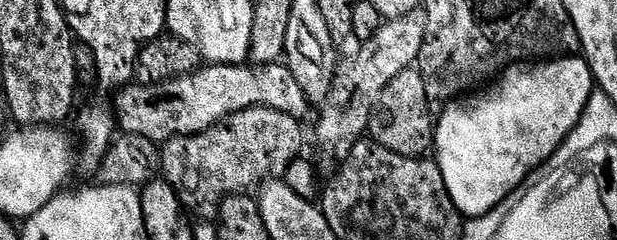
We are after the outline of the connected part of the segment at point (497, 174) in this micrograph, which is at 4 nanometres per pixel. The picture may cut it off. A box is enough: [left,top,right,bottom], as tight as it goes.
[435,55,595,218]

